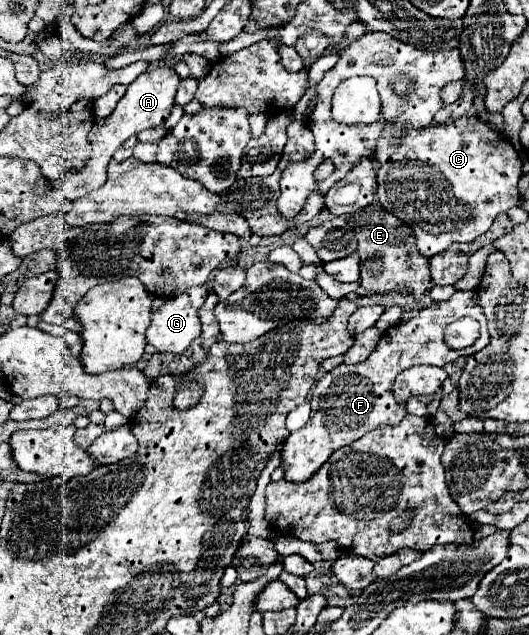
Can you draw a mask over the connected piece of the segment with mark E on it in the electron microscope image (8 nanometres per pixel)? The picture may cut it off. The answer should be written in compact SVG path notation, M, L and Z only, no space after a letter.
M377 200L367 208L353 214L353 230L359 246L357 254L361 260L361 286L371 294L407 292L421 300L431 290L429 258L421 256L415 246L415 234L397 216L389 214Z

